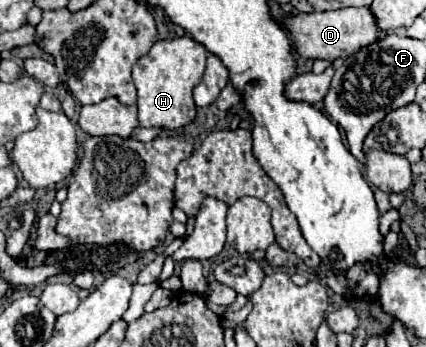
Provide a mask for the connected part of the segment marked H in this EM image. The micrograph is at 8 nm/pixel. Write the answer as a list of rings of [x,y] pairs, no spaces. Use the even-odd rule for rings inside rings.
[[[193,38],[159,40],[153,44],[147,56],[133,66],[133,82],[139,94],[139,126],[177,130],[195,120],[197,106],[193,102],[193,88],[201,82],[205,72],[207,48]]]

